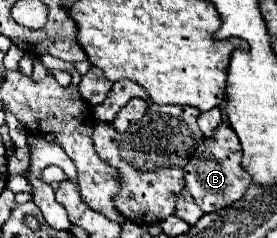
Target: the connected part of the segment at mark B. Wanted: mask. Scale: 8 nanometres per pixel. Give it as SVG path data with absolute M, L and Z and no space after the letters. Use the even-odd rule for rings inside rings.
M221 122L211 138L203 138L191 160L187 162L185 170L185 186L195 198L197 206L203 212L217 212L221 208L231 206L237 202L245 190L251 186L251 176L241 168L241 144L239 138L235 136L235 130Z

